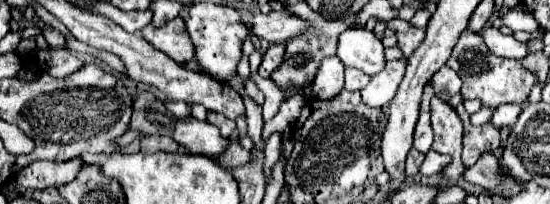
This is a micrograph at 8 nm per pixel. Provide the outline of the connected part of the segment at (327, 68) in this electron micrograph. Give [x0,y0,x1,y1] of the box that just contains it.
[312,56,344,100]

